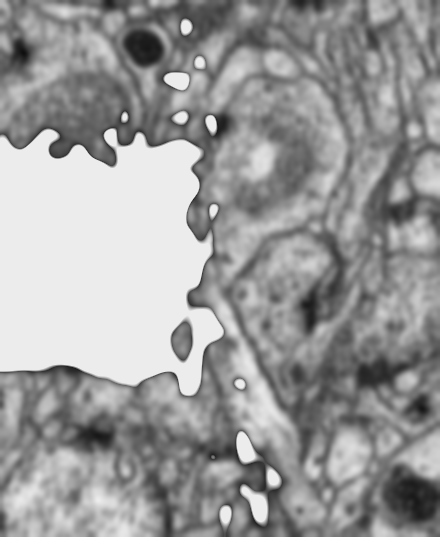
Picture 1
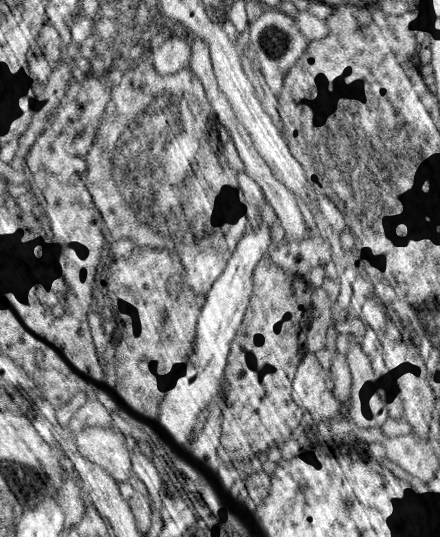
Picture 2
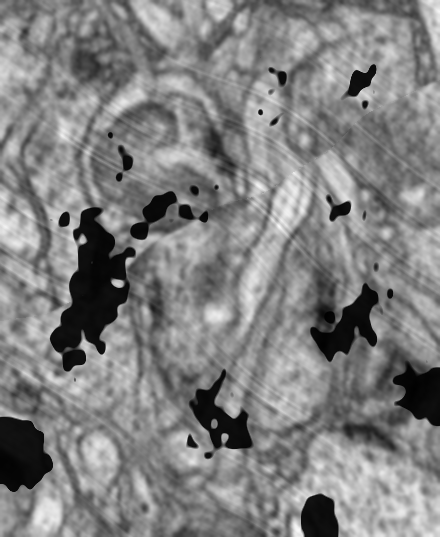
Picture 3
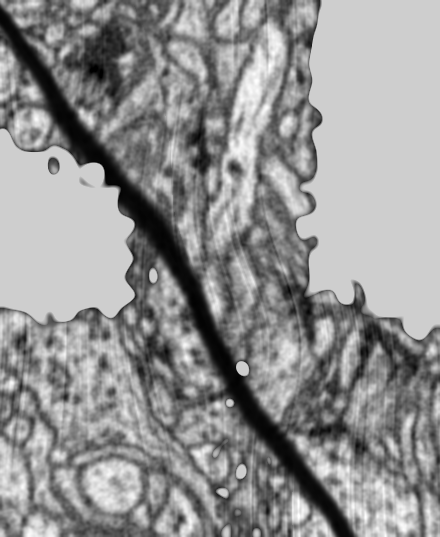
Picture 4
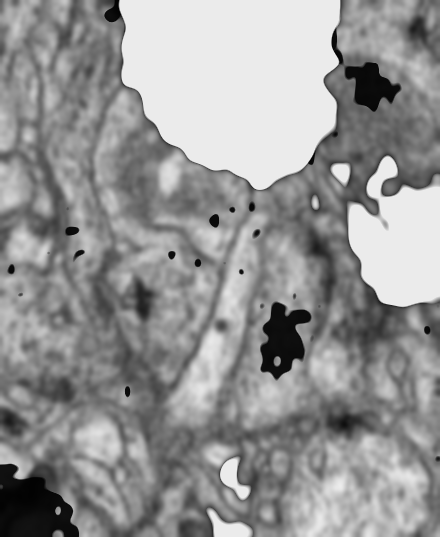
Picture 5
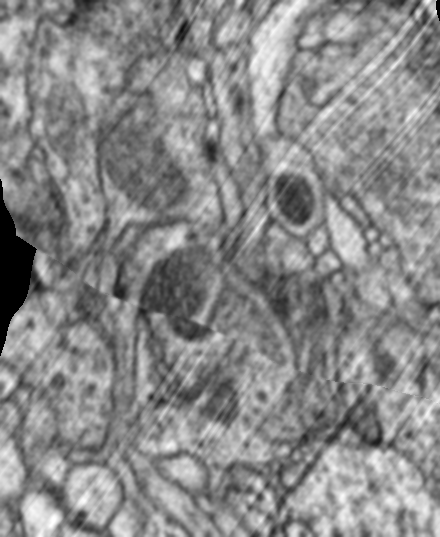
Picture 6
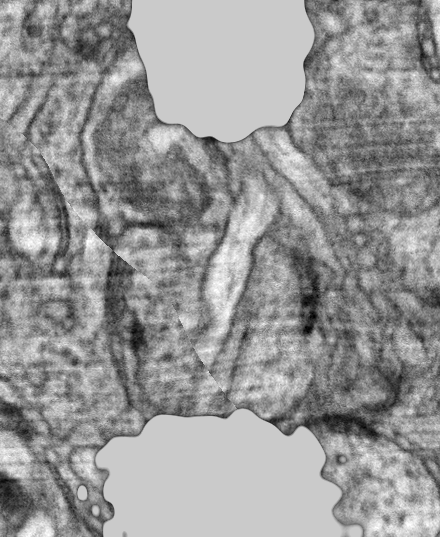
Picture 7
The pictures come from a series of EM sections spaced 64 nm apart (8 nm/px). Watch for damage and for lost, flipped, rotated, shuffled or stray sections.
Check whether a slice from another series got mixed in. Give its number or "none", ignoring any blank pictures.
none

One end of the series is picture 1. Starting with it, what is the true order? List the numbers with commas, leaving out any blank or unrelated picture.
1, 5, 2, 7, 3, 4, 6

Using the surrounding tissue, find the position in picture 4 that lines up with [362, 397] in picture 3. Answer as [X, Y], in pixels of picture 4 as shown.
[340, 389]

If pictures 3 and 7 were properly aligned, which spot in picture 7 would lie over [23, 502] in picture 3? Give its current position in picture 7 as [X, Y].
[13, 516]

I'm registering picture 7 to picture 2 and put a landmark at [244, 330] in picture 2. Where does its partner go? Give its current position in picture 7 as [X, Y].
[248, 295]

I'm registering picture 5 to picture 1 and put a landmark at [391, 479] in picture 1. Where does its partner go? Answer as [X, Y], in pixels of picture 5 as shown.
[56, 463]

